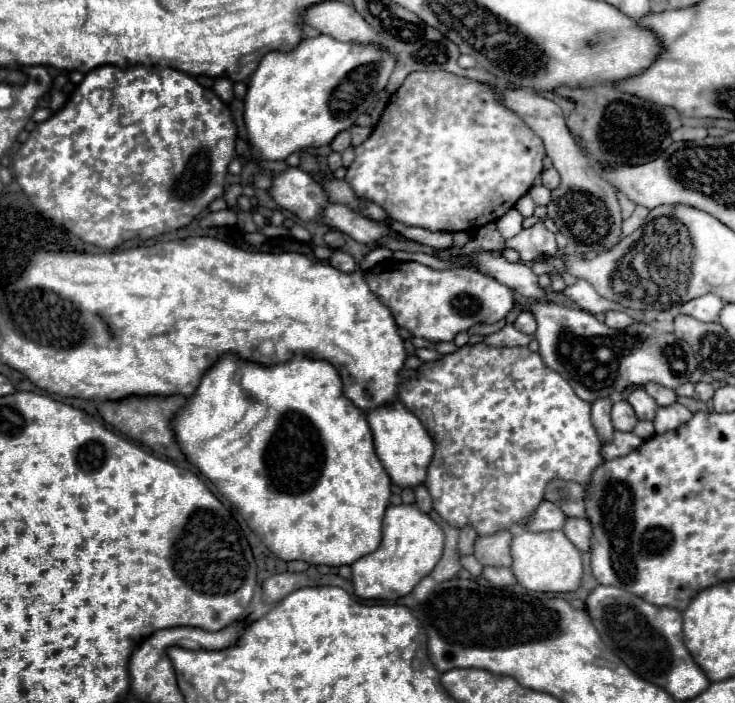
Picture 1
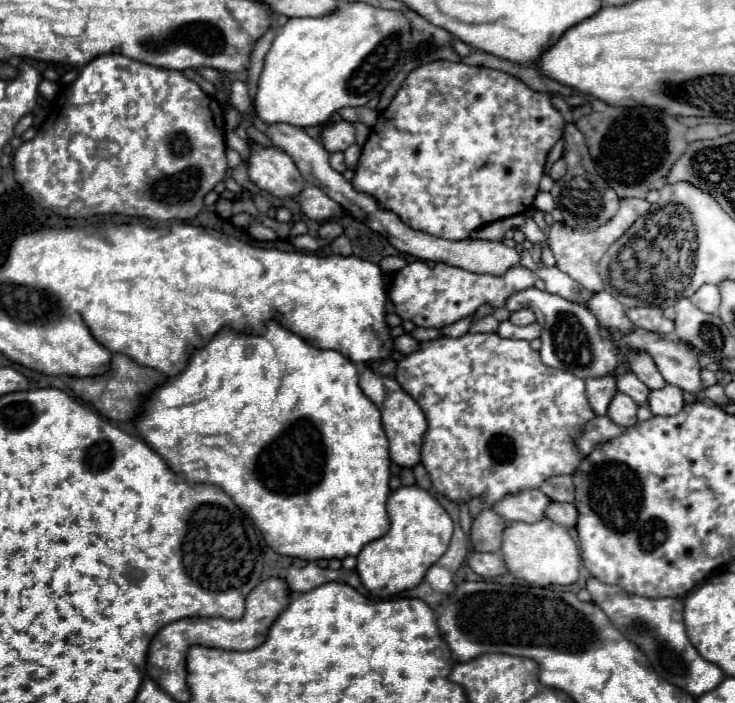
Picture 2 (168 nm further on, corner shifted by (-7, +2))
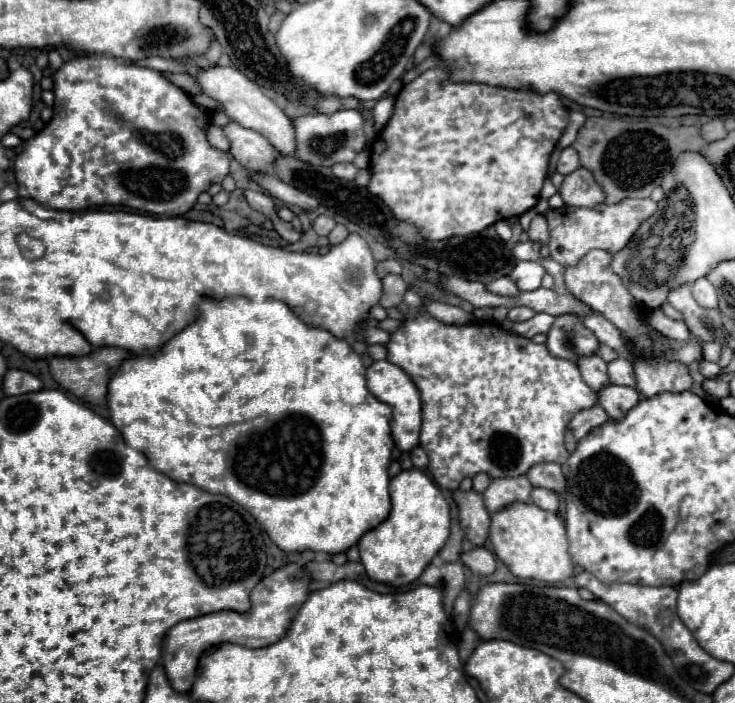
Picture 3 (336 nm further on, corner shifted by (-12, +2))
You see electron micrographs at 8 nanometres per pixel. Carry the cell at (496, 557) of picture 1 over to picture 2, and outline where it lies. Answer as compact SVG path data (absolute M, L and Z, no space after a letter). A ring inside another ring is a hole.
M483 510L471 528L471 542L475 552L499 552L507 522L493 510Z

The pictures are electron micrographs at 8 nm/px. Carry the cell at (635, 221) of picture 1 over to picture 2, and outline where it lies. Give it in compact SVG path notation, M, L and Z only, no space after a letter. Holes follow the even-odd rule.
M631 198L631 200L621 200L619 212L615 218L611 218L605 226L599 226L597 230L581 230L581 228L569 228L565 224L553 224L549 228L549 248L557 260L559 270L563 270L565 274L569 274L573 280L577 280L583 288L593 290L593 292L601 292L603 290L603 282L597 274L597 264L601 260L601 256L609 250L609 246L613 242L617 242L627 228L631 228L631 224L641 218L643 214L649 212L649 202L647 200L639 200L639 198Z

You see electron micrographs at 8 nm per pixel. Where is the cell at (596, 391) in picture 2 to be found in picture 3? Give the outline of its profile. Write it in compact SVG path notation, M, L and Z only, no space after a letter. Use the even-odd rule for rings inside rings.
M598 354L584 356L584 360L576 360L576 364L578 364L578 370L582 372L584 382L586 382L594 392L598 392L600 388L608 386L606 362L604 362Z

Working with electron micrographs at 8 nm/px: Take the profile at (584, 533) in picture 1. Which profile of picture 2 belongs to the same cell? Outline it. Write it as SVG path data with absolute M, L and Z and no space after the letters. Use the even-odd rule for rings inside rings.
M553 502L547 508L547 518L551 518L559 526L565 526L567 530L573 530L575 524L577 524L577 520L579 520L579 512L577 512L577 508L573 504Z

